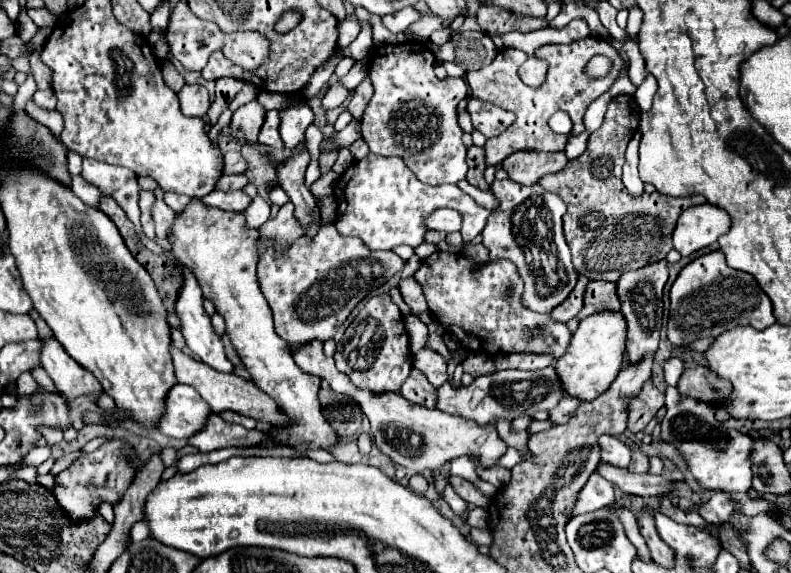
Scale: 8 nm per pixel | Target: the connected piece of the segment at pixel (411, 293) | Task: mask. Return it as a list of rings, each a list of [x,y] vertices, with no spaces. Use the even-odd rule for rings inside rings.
[[[413,277],[399,281],[399,291],[401,291],[401,295],[403,295],[405,303],[413,309],[413,313],[415,313],[415,315],[419,315],[421,311],[425,311],[425,309],[427,309],[427,303],[425,303],[423,291],[421,291],[419,283],[417,283]]]

